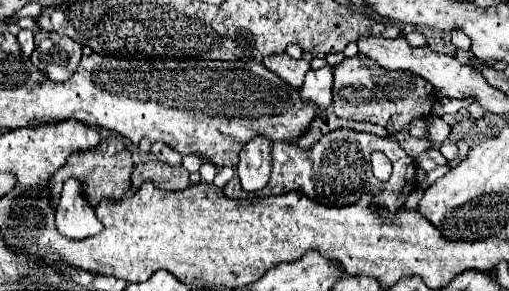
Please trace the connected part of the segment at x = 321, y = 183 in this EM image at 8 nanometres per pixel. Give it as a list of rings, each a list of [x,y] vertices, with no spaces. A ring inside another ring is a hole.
[[[336,129],[320,137],[310,149],[300,149],[290,141],[274,141],[272,149],[272,177],[270,183],[262,189],[262,195],[284,195],[288,191],[302,191],[306,197],[328,205],[328,207],[344,207],[354,205],[362,195],[372,195],[374,205],[384,205],[396,213],[406,201],[406,197],[416,187],[416,163],[406,151],[398,145],[396,137],[378,137],[372,133],[358,133],[354,129]],[[372,151],[382,151],[394,165],[392,177],[386,183],[380,183],[372,175],[370,155]]]

